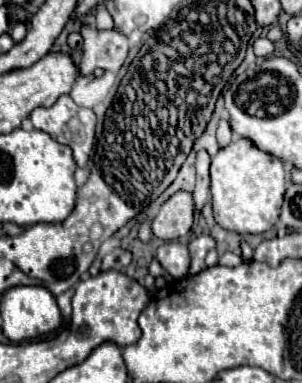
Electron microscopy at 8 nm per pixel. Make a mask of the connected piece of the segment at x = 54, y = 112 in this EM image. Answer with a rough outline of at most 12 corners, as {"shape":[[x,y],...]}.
{"shape":[[61,96],[35,108],[37,130],[73,150],[87,164],[95,142],[95,112]]}

